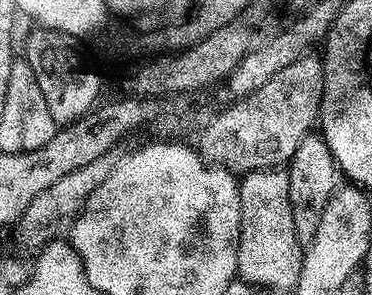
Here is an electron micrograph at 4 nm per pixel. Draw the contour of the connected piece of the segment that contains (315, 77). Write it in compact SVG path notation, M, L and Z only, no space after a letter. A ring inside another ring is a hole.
M314 52L302 54L286 68L280 68L280 72L261 88L256 88L256 92L219 109L219 114L203 128L196 141L197 149L207 163L235 172L259 170L265 166L281 167L289 163L296 148L300 148L300 140L315 129L323 92L321 57Z

